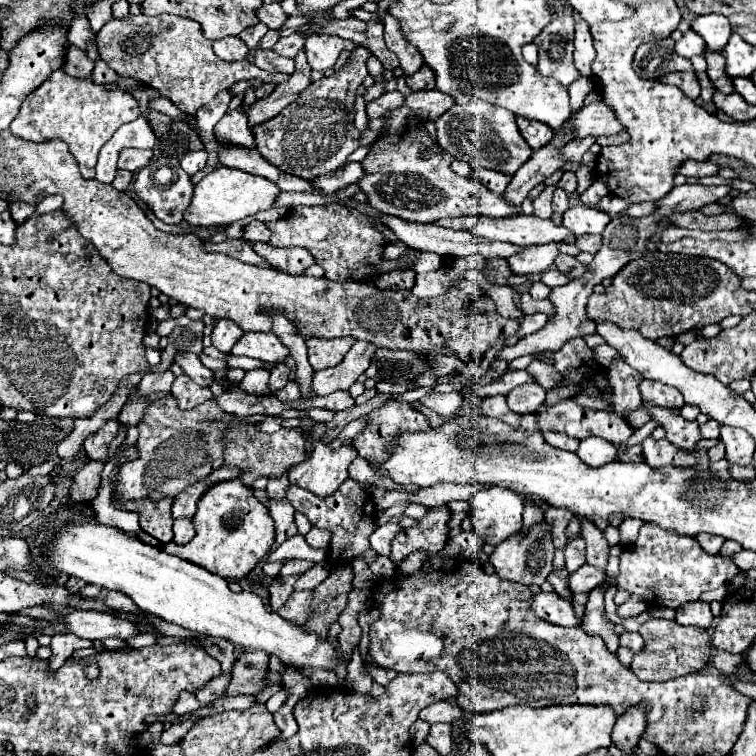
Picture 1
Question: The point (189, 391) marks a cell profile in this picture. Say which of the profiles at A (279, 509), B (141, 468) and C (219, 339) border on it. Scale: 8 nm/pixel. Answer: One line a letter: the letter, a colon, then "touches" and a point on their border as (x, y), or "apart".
A: apart
B: touches (190, 409)
C: apart

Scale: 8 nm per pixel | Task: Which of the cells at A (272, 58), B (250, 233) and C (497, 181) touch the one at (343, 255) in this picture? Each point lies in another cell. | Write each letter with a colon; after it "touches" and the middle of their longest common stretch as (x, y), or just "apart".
A: apart
B: touches (269, 231)
C: apart

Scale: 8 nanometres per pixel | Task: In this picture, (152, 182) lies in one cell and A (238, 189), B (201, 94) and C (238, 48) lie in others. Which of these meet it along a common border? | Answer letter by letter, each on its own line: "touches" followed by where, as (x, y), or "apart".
A: touches (189, 202)
B: apart
C: apart

